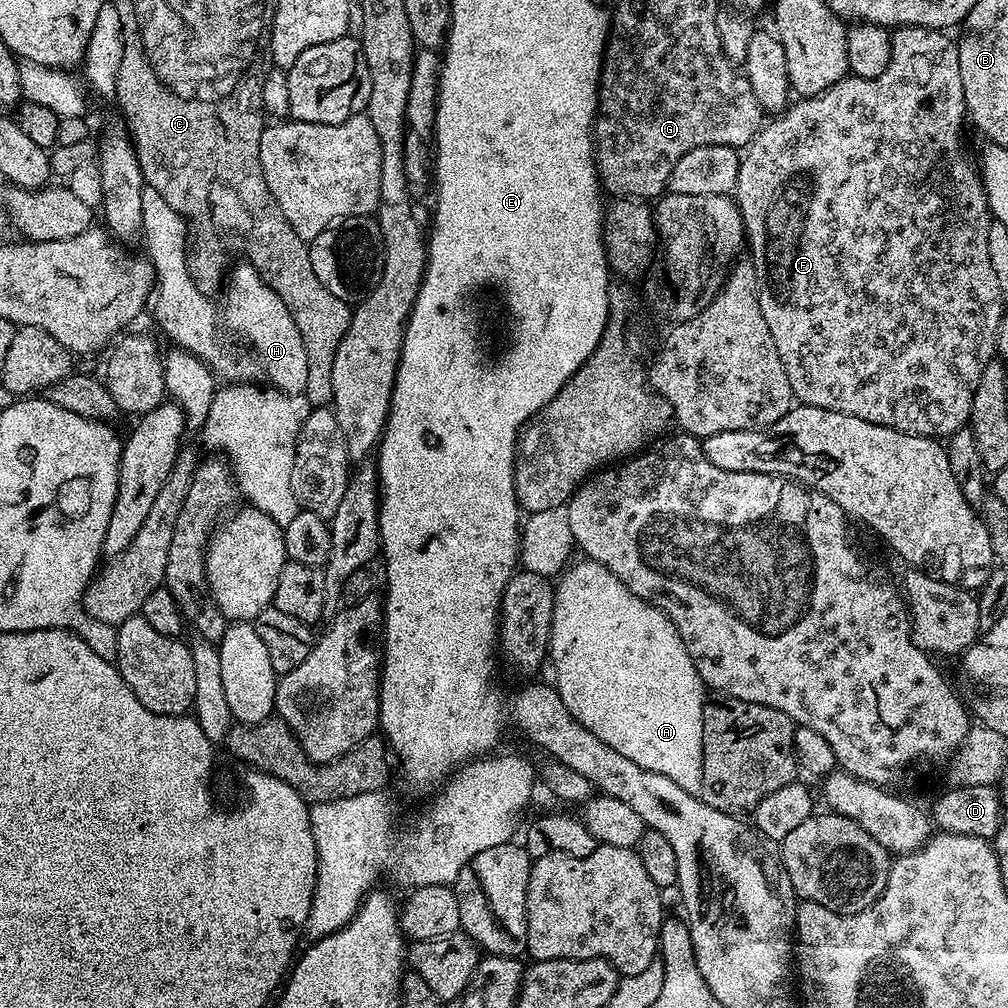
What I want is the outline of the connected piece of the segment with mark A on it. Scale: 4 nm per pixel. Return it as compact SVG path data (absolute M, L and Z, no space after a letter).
M587 558L578 560L559 577L558 583L555 585L552 637L548 643L548 654L550 668L552 664L552 672L556 675L556 680L554 679L556 692L574 719L582 722L582 726L586 726L586 730L590 730L590 734L598 734L598 738L602 738L602 742L606 742L606 746L614 746L614 750L618 750L618 754L630 758L630 762L638 762L638 766L642 766L646 770L654 770L654 774L666 774L666 778L678 782L678 786L682 786L682 790L699 794L702 790L702 718L706 703L704 679L698 674L674 622L663 610L655 608L653 604L647 604L642 598L633 596L629 588L609 568L602 566L598 561Z

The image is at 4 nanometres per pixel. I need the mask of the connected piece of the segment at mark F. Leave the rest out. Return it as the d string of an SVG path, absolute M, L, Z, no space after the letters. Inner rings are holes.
M897 28L892 32L892 53L890 62L878 78L858 78L847 75L830 86L822 94L797 99L795 103L784 109L775 118L769 119L760 129L747 148L743 149L738 170L738 182L734 199L744 219L744 230L747 243L752 244L750 259L756 265L756 283L760 290L762 318L766 318L766 326L770 326L770 338L774 338L774 346L778 346L778 358L782 358L782 366L786 366L786 374L790 378L790 390L799 403L818 406L826 410L838 410L842 414L854 414L854 418L862 418L866 422L874 422L878 426L893 428L899 432L908 432L912 436L930 436L947 438L968 424L970 406L974 402L974 390L978 390L978 378L982 378L982 370L997 355L996 335L1000 319L1006 314L1006 297L998 286L998 278L994 275L994 266L990 263L990 250L987 246L990 226L994 223L992 212L988 209L988 192L984 188L982 173L974 156L964 149L964 124L966 128L966 109L962 94L962 70L958 70L958 43L952 40L947 31L938 28Z

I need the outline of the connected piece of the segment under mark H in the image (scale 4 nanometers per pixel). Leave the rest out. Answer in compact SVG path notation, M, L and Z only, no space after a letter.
M145 187L142 194L142 240L148 243L146 255L152 262L152 269L156 272L156 287L154 289L154 304L156 300L156 320L160 328L172 339L175 347L183 348L185 352L193 352L199 360L204 361L217 377L228 382L263 382L278 391L289 393L303 393L308 387L308 359L302 342L302 334L282 298L274 294L264 279L256 273L256 267L247 262L233 267L230 279L226 284L224 296L224 328L244 339L248 348L239 348L228 341L224 328L220 325L220 316L212 305L213 297L198 290L194 278L188 269L188 230L186 221L173 208L166 206L166 202L158 194L158 190Z

